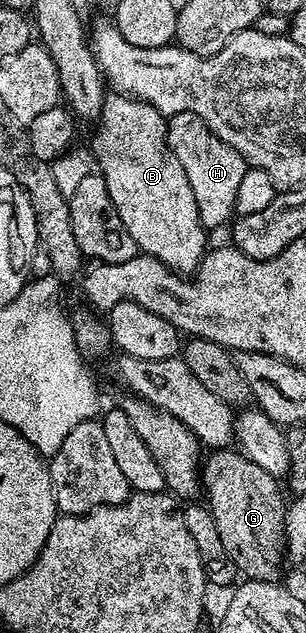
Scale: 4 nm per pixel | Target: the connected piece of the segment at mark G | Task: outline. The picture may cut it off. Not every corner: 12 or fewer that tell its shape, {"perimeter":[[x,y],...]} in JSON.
{"perimeter":[[241,451],[200,485],[235,570],[277,582],[287,502]]}

